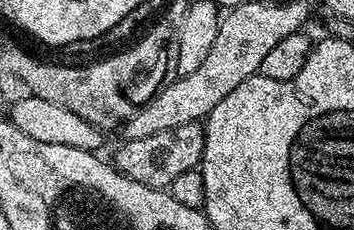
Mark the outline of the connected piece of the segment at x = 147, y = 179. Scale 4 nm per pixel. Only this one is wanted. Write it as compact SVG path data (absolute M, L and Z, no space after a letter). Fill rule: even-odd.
M201 122L183 124L179 128L171 128L167 132L155 132L155 136L147 136L143 140L125 140L122 146L111 157L117 171L139 184L147 185L152 190L168 188L175 176L188 170L198 169L203 156L203 140L205 127Z

